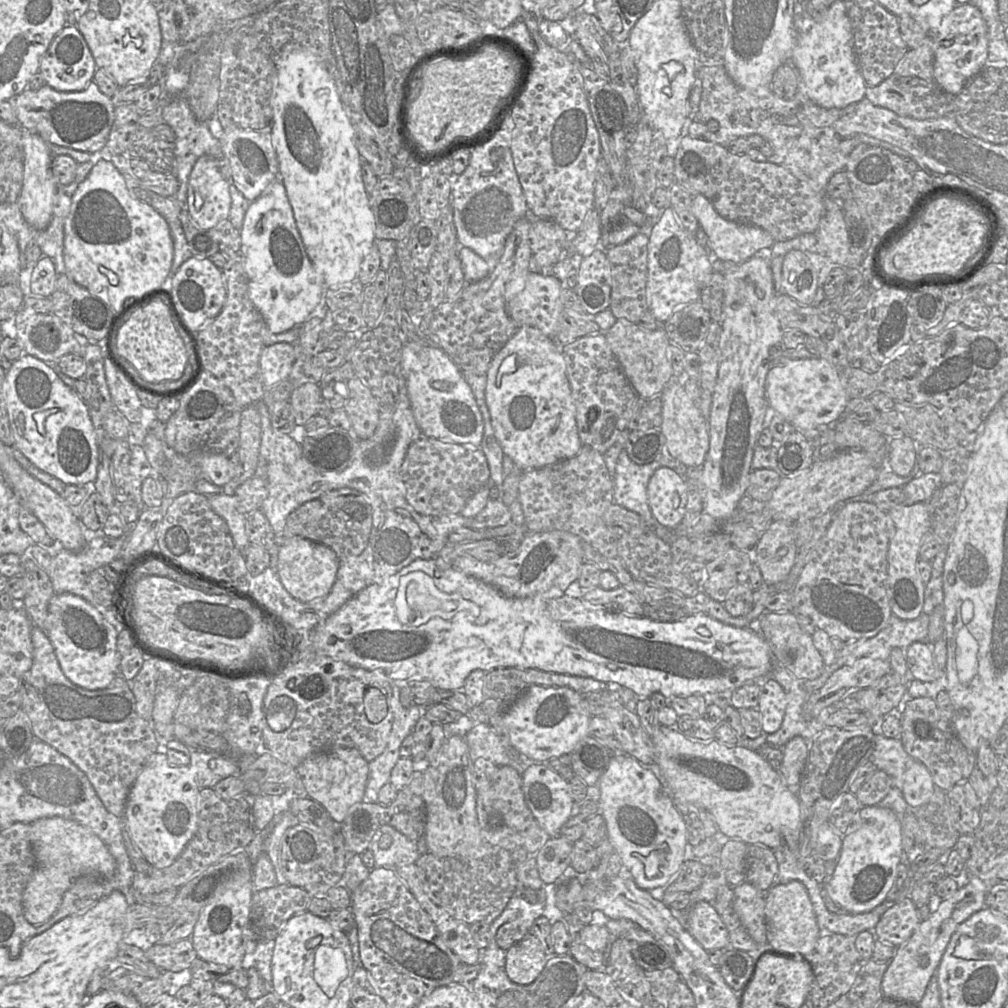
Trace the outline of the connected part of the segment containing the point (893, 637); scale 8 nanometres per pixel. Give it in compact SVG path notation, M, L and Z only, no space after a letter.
M921 613L921 615L912 620L902 620L895 615L891 615L887 625L877 635L871 638L862 638L850 640L844 643L841 650L837 651L833 664L824 665L823 673L814 680L803 681L803 688L808 694L818 691L830 677L830 675L842 666L852 664L859 658L868 657L872 659L889 660L890 653L893 648L907 649L907 647L916 641L927 641L929 626L929 615Z

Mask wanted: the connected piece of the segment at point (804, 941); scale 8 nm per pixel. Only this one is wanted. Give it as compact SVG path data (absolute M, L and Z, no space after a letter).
M790 881L774 885L769 891L767 891L765 901L765 918L767 924L767 942L770 947L775 950L775 953L794 957L804 957L810 961L808 957L811 957L815 945L820 937L820 930L817 925L808 892L801 882Z

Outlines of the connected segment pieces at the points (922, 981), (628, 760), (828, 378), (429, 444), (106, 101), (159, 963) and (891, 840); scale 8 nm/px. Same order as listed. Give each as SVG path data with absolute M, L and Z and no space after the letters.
M963 881L963 885L950 897L942 899L936 904L936 909L925 920L922 920L911 937L896 948L894 957L889 961L888 967L882 979L883 996L896 1001L918 1004L924 996L930 979L936 974L938 965L949 940L956 928L968 919L972 914L979 911L985 904L986 892L976 888L969 881Z
M631 756L611 758L598 782L599 813L606 824L607 837L619 855L623 867L636 885L645 890L671 884L684 862L687 831L683 815L677 810L664 787L649 769Z
M777 359L767 373L765 395L768 405L794 428L804 430L832 427L842 416L849 401L840 370L825 359Z
M419 435L409 447L401 476L408 503L422 515L461 513L471 496L490 485L487 459L477 446L464 446Z
M93 80L82 91L61 92L45 84L38 90L25 89L8 101L16 112L22 131L36 133L48 144L91 154L105 147L114 121L115 106L111 98L102 93Z
M190 938L170 945L156 943L146 950L145 954L163 972L179 972L188 969L198 957Z
M879 805L861 806L859 816L859 828L842 837L841 851L829 883L832 899L849 913L868 912L886 900L895 879L897 866L902 859L901 816Z

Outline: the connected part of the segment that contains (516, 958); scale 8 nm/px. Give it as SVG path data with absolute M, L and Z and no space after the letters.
M529 933L506 951L505 971L512 982L528 985L540 975L547 959L540 941Z

